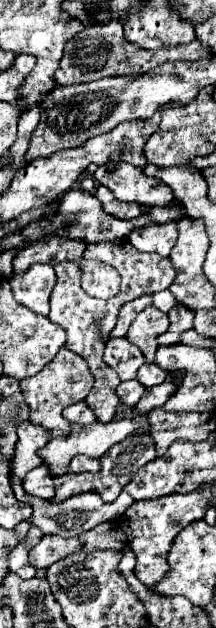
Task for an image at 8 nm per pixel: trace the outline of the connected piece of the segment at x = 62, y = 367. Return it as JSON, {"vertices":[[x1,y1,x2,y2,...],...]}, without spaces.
{"vertices":[[62,347,60,353,40,373,20,381,24,399,30,407,30,423,44,427,48,433,68,431,70,423,62,417,62,409,86,399,86,395,92,389,92,383,94,383,94,377,90,375,86,361,80,355,68,351,68,347]]}

